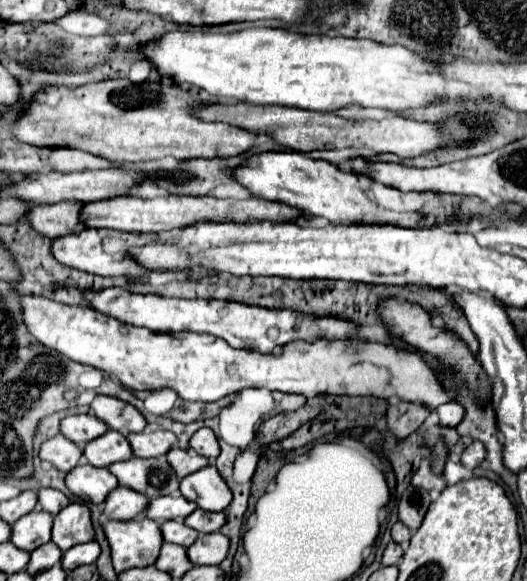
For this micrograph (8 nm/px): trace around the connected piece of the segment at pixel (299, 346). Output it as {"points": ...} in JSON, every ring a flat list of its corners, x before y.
{"points":[[20,296,22,320,28,332,46,348,56,350,58,354,98,368,118,380,122,386,130,390,160,390,172,388,182,400,190,402,216,402,228,394,236,394,242,388,268,388,280,392,294,392,306,398,316,394,348,394,348,396,378,396,378,398,400,398,406,402,422,404,430,410,436,406,450,402,452,398,444,392,444,388,436,382,436,372,422,360,420,354,404,352,396,346,372,344,364,340,294,340,284,344,280,354,260,354,252,350,236,350,228,346,220,338,212,338,210,334,194,334,194,332,172,332,172,334,156,334,148,328,138,328,124,324,112,316,100,314,88,306,70,306,62,302,54,302,50,298,40,296]]}

